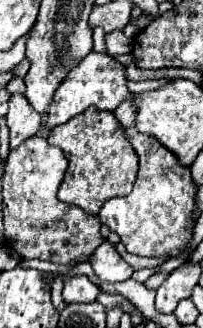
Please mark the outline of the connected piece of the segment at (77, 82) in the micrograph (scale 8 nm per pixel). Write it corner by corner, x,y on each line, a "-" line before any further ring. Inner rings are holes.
90,51
76,67
74,71
70,71
64,81
60,83
60,87
54,93
54,101
46,113
46,127
54,129
60,123
66,123
68,119
80,115
82,111
86,111
90,105
94,105
100,111
114,111
114,107
118,107
118,103
122,103
122,99
126,99
128,87
126,87
126,75
124,75
124,67
120,63
114,61
114,57
110,55
102,55
96,51

